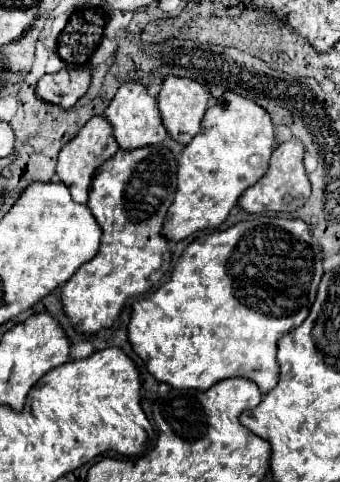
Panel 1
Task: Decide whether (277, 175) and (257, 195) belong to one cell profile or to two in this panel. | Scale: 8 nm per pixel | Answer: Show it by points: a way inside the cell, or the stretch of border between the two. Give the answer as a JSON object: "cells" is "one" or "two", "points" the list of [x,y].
{"cells":"one","points":[[257,188]]}

